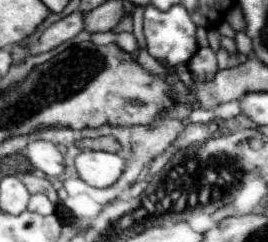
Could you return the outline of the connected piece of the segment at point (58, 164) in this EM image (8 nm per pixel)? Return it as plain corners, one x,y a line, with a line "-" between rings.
45,140
31,142
25,150
25,156
37,170
41,170
51,178
57,178
65,172
65,158
51,142
45,142

